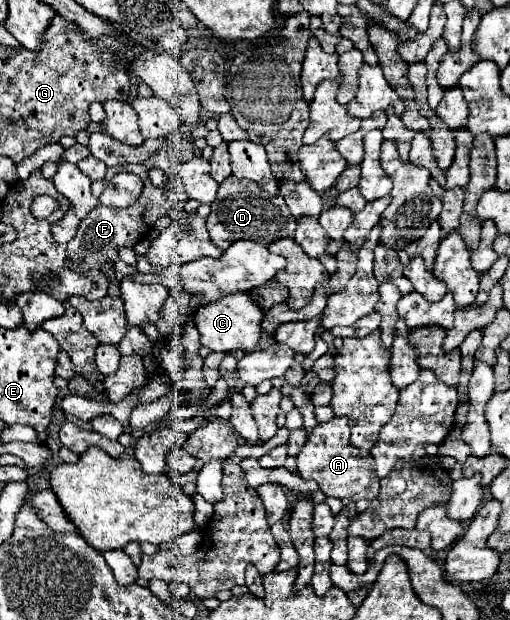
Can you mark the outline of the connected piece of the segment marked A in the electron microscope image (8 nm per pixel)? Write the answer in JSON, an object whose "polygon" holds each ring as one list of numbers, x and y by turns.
{"polygon":[[332,418,330,422,318,424,314,432,308,436,296,460,298,460,298,474,304,480,316,480,318,488,326,496,340,498,342,504,354,502,356,512,364,512,370,506,370,502,378,496,380,478,374,472,374,458,360,456,358,448,350,444,348,418]]}

